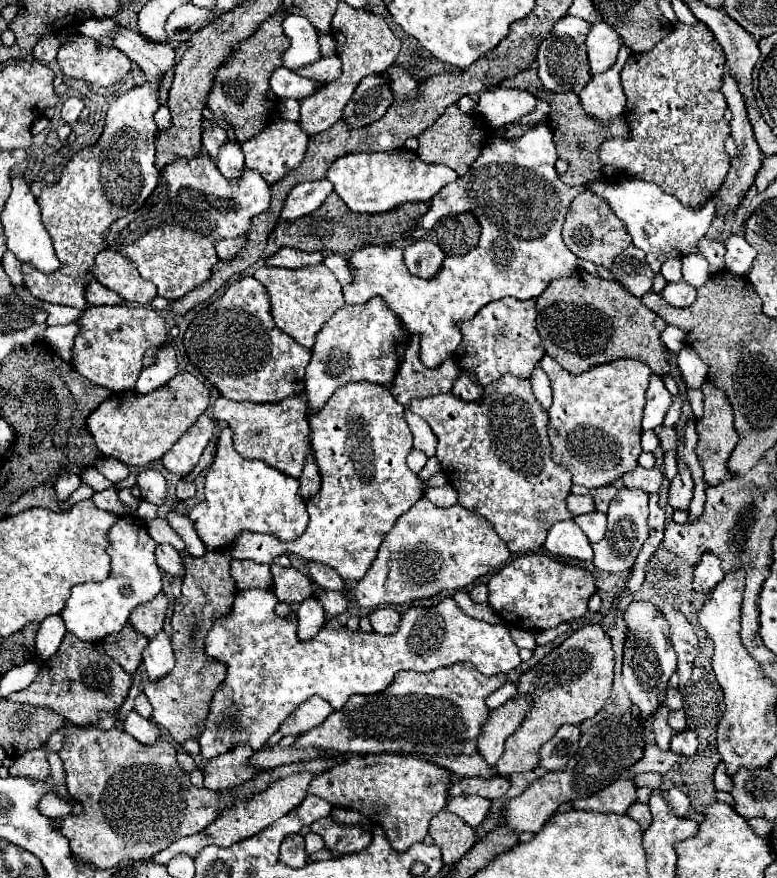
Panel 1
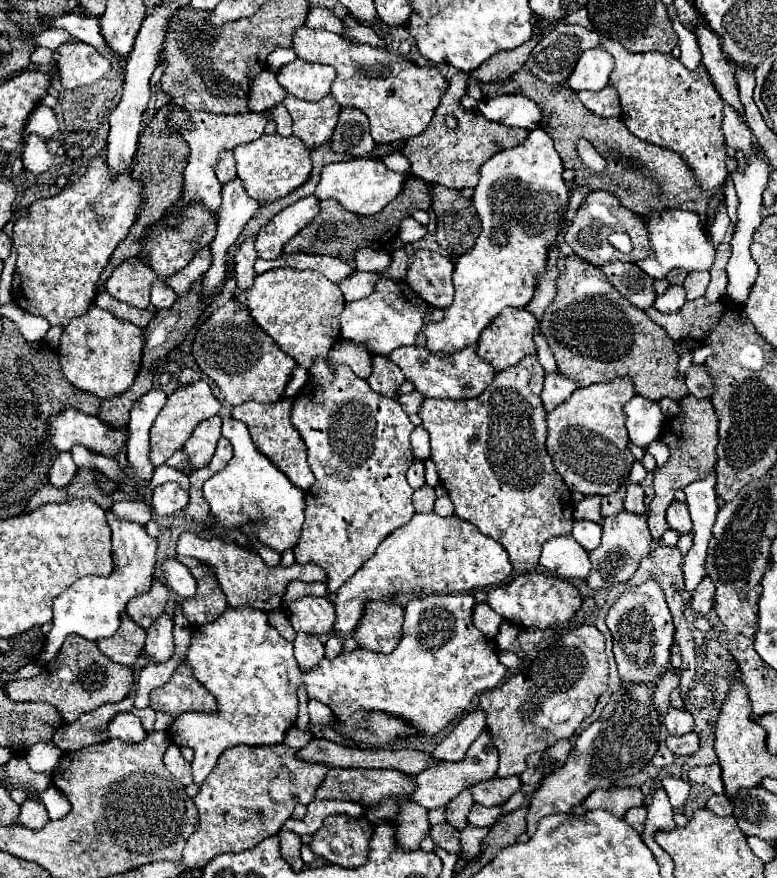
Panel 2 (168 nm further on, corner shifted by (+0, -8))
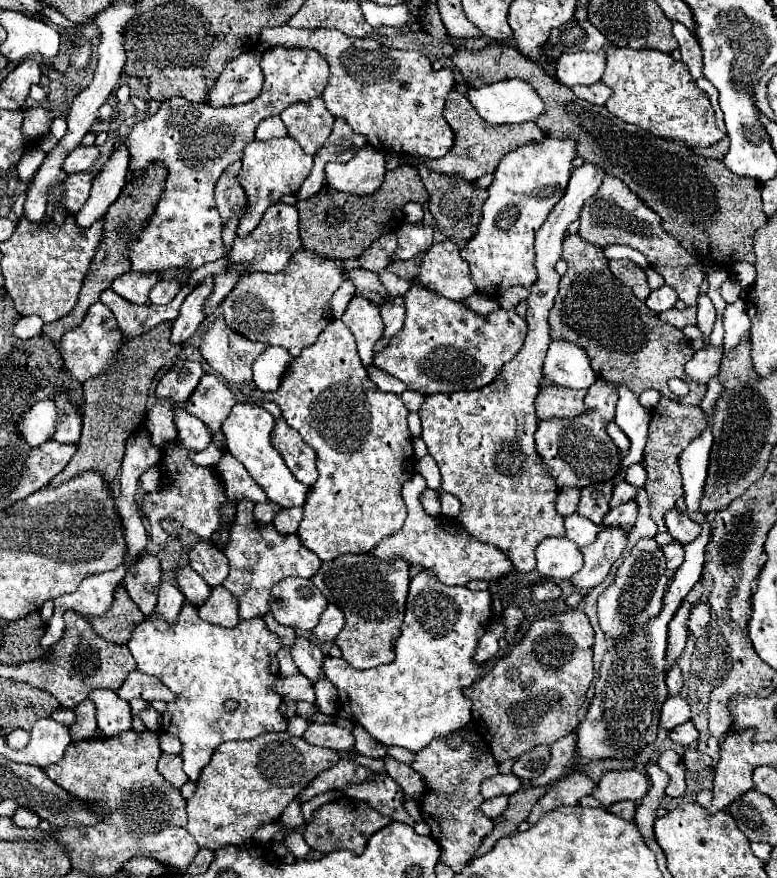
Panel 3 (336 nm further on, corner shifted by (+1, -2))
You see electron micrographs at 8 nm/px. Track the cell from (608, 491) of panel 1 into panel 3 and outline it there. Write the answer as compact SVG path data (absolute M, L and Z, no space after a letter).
M617 481L615 483L615 489L613 489L613 497L611 497L611 507L617 507L621 503L627 503L631 499L635 499L637 495L637 489L633 485L629 485L627 481Z

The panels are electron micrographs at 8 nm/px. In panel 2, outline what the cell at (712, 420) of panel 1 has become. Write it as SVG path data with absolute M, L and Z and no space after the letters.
M684 397L680 401L680 407L684 411L684 419L670 419L664 423L664 431L660 439L670 447L670 461L666 467L658 467L654 471L654 499L648 505L648 527L654 537L654 541L660 541L664 531L668 529L666 521L666 509L674 501L674 491L686 487L688 483L706 477L706 473L714 471L716 465L716 445L718 445L718 415L714 413L714 405L710 399L698 399L698 397Z

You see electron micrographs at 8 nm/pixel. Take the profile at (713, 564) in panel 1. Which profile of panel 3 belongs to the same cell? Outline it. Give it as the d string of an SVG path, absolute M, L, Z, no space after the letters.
M695 603L691 619L689 619L689 631L693 635L705 635L709 625L709 605L705 603Z

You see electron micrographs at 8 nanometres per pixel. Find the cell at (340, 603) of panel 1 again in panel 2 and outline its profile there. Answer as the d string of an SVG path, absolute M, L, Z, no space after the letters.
M302 597L290 603L286 611L292 627L310 635L330 633L334 629L334 603L328 597Z

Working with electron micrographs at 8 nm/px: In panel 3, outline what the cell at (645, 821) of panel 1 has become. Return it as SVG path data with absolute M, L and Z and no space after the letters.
M621 801L621 803L615 803L611 807L607 807L607 811L611 811L613 815L625 819L625 821L633 821L633 815L635 815L635 803L633 801Z

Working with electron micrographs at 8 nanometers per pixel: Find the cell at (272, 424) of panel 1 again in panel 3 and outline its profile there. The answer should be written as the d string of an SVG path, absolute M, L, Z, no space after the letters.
M283 417L275 423L275 429L271 433L271 441L279 449L279 453L283 455L291 473L303 485L311 487L317 481L317 467L315 467L317 455L315 455L313 447L305 445L301 435L295 429L291 429Z

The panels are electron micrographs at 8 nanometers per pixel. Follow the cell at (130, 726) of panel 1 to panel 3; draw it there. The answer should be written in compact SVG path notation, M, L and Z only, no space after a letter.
M93 689L87 699L95 703L97 725L105 737L115 737L131 729L131 707L111 689Z

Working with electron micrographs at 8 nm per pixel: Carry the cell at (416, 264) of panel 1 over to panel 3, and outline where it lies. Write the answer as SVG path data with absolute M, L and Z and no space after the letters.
M475 293L469 299L465 299L463 303L467 307L471 307L473 311L477 311L477 313L489 313L489 311L493 311L493 309L499 307L499 301L495 297L485 295L485 293Z

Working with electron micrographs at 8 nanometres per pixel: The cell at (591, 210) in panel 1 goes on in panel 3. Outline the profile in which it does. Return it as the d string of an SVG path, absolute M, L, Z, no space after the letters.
M611 175L603 177L603 185L599 187L597 195L593 195L593 199L587 199L585 207L581 209L579 235L601 249L613 243L621 243L621 245L629 245L641 251L647 257L649 265L659 275L665 277L665 283L669 287L675 287L679 299L687 307L697 305L699 285L705 279L705 273L701 271L701 261L689 251L685 251L681 243L677 243L677 239L673 239L661 227L661 217L651 207L645 207L645 203L641 203L641 199L633 195L633 191L625 187L625 183L621 183L621 179L611 177Z

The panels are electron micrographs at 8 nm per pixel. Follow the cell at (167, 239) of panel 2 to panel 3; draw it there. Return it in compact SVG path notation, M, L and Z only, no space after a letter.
M162 279L149 291L149 301L155 305L167 305L180 289L176 281Z

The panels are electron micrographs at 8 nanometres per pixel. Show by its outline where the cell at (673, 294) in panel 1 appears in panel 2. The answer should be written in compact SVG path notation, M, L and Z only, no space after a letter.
M668 287L668 291L664 295L658 295L654 301L654 307L662 313L676 313L682 305L686 303L686 291L684 287Z

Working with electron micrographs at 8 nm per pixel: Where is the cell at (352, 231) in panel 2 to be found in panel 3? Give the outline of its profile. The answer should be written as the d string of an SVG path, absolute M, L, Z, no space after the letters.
M399 165L397 169L387 171L385 181L373 195L349 195L325 185L311 199L299 201L295 205L299 211L299 231L303 247L331 259L359 257L361 251L369 249L371 243L385 233L385 227L387 231L397 231L405 223L405 203L427 203L427 199L429 195L417 169L409 165Z

